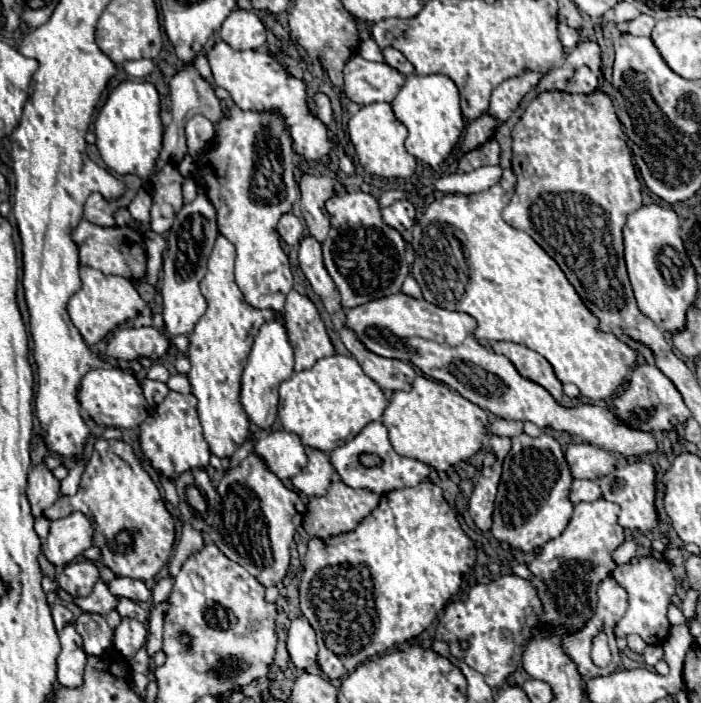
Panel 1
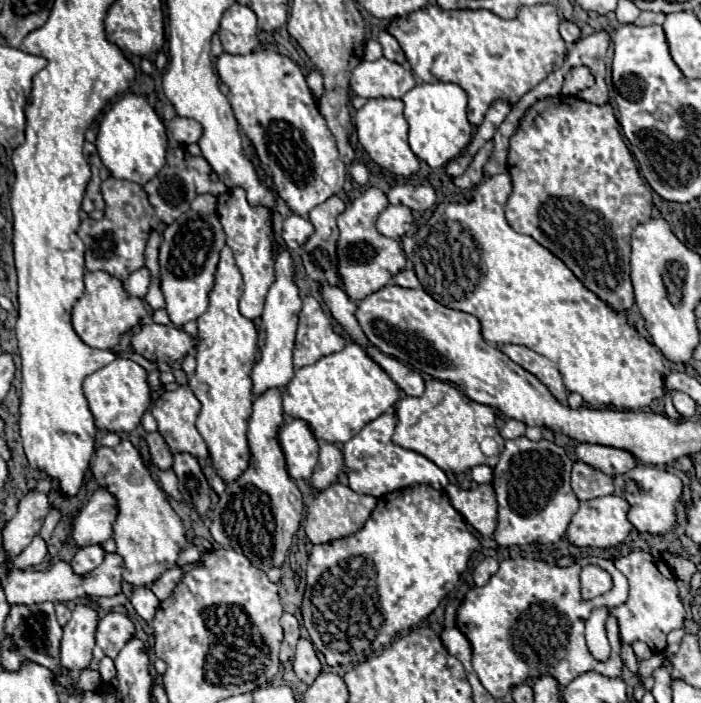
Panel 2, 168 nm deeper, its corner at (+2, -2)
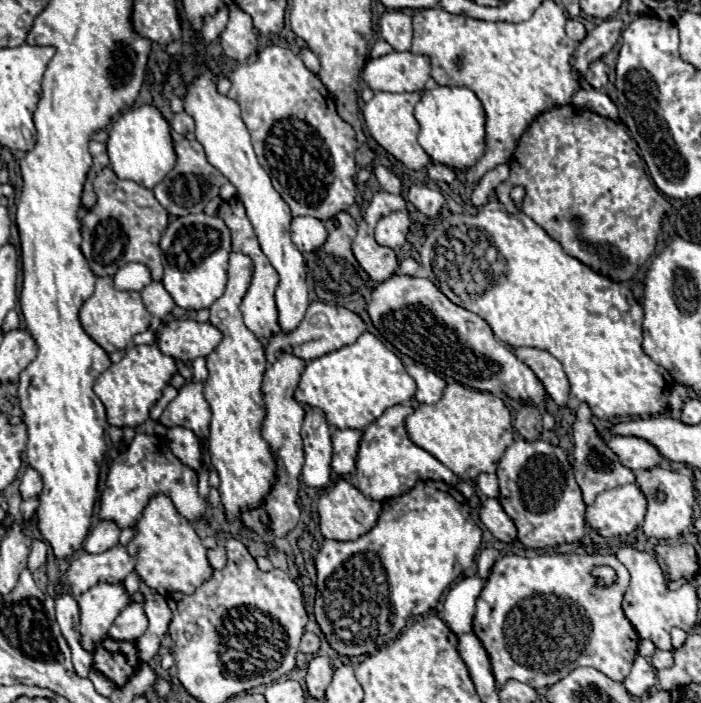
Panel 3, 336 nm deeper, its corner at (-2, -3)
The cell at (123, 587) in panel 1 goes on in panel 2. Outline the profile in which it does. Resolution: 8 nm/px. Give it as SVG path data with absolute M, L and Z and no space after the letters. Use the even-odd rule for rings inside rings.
M136 587L132 591L132 597L130 597L130 603L134 605L136 613L144 619L144 621L152 621L154 619L154 613L160 605L158 597L148 589L148 587Z

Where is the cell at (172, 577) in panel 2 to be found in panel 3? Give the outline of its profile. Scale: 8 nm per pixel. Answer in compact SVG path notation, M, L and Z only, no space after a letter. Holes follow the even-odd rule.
M222 546L208 550L208 562L214 570L222 570L226 566L226 550Z

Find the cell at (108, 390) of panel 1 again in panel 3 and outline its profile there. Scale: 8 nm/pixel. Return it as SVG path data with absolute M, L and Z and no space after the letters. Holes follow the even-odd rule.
M154 344L152 346L132 346L126 356L102 372L94 382L94 392L106 408L106 418L110 426L136 428L150 418L150 410L162 396L162 388L170 382L176 372L176 364L170 356L164 356Z

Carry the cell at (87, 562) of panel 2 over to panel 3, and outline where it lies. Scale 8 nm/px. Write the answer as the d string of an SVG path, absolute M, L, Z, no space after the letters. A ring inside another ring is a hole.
M98 522L90 536L84 542L84 550L88 554L100 554L106 552L108 548L114 548L118 544L120 530L114 522Z

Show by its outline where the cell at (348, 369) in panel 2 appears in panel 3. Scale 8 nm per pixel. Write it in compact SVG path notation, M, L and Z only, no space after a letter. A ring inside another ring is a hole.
M364 332L354 344L308 362L294 398L300 404L322 410L328 424L338 430L364 430L386 408L408 402L414 392L416 382L406 374L400 358L374 334Z

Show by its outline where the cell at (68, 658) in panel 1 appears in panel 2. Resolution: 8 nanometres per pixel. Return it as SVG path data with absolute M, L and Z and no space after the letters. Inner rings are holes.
M78 603L72 611L72 619L64 627L60 645L60 665L66 671L86 669L92 661L92 649L96 645L98 609L92 603Z

